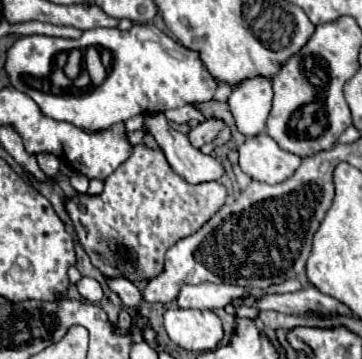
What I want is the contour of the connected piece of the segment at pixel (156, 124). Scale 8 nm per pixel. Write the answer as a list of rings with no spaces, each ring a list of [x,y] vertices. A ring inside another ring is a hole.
[[[163,113],[157,115],[147,115],[145,117],[145,129],[155,137],[159,147],[163,149],[169,165],[185,177],[187,183],[197,185],[205,181],[219,181],[221,175],[225,173],[223,165],[211,157],[203,155],[199,149],[195,149],[187,135],[175,131]]]

